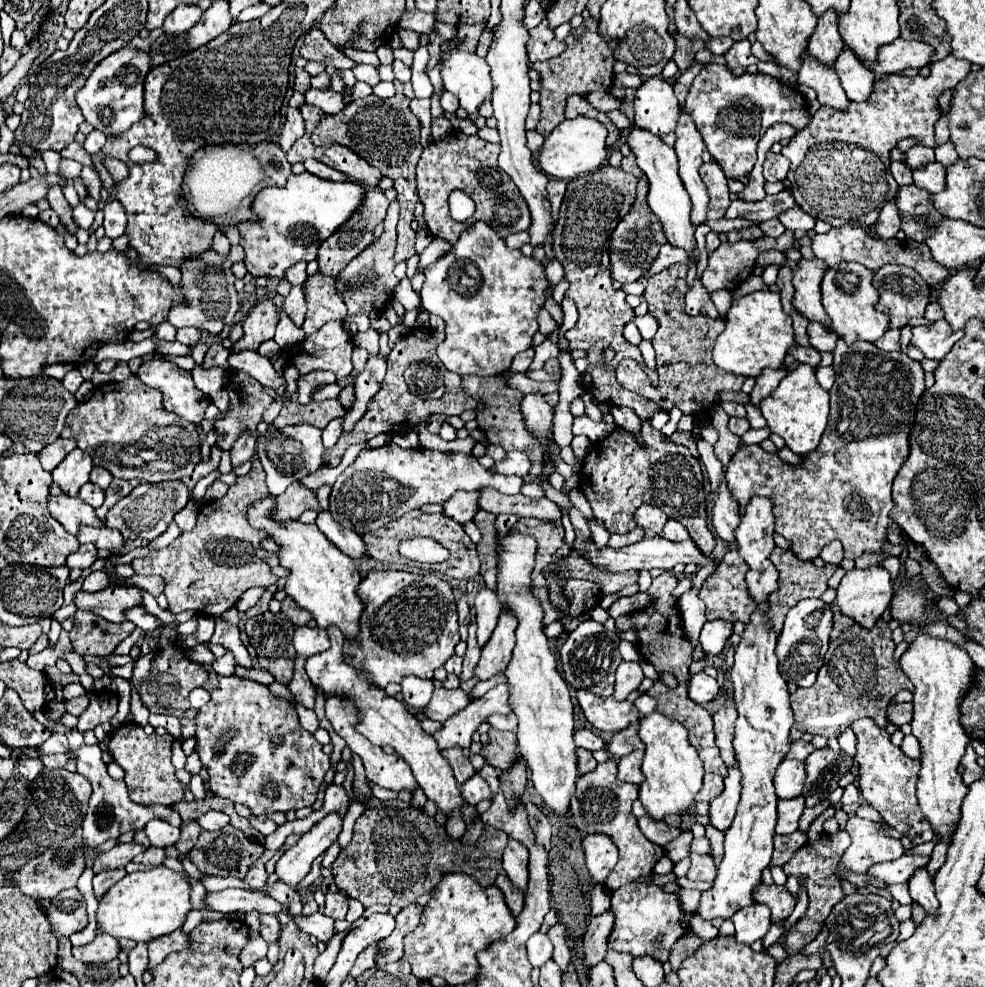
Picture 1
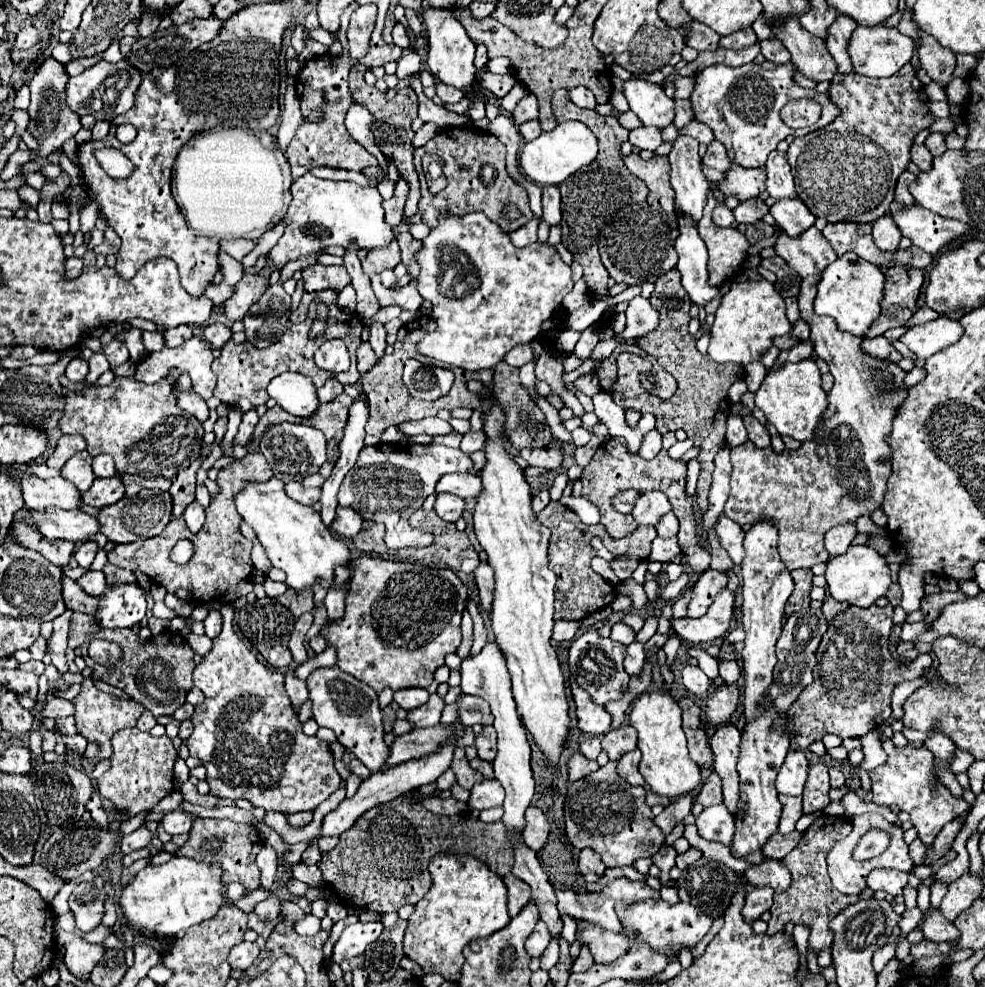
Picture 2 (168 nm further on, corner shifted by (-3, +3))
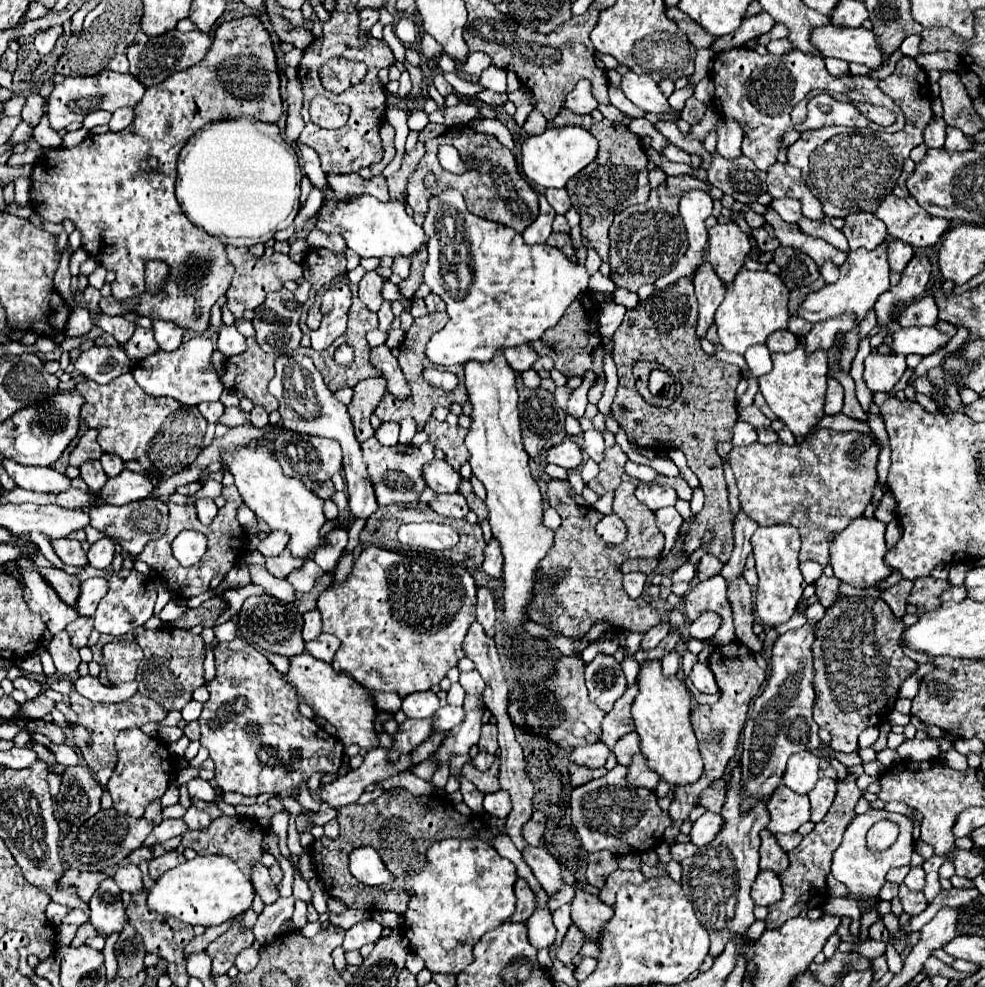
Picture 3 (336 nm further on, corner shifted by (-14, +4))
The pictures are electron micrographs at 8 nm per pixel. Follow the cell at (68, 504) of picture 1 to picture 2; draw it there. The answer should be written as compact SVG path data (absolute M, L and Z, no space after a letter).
M28 471L10 473L12 479L20 483L22 497L28 509L44 509L48 505L56 505L62 509L78 509L80 491L68 483L64 477L56 479L40 479Z

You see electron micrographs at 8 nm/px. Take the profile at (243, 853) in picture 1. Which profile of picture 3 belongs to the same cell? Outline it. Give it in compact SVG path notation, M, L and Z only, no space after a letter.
M221 816L221 818L213 820L207 830L201 830L201 832L187 830L185 836L183 836L183 846L193 848L197 854L223 854L223 856L229 856L241 868L241 872L247 878L251 878L253 866L261 862L263 836L265 836L263 828L253 818L247 818L247 816Z

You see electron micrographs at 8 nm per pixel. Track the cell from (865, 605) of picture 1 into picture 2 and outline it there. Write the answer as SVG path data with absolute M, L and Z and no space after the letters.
M850 545L846 553L830 557L826 563L824 577L828 583L828 591L836 601L846 601L848 605L858 607L870 607L890 587L890 569L884 557L880 557L868 545Z

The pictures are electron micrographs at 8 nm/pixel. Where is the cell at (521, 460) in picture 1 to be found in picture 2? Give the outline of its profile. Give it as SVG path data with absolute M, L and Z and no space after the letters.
M558 447L548 449L522 449L520 457L526 459L532 467L544 467L544 469L560 469L564 463L564 451Z

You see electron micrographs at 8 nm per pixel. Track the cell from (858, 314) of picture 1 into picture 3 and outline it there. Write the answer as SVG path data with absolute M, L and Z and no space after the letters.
M885 244L875 248L873 252L865 248L857 248L849 252L847 260L839 268L839 280L835 284L827 284L823 290L813 292L805 298L805 302L799 308L799 316L809 320L809 322L821 322L829 318L839 318L843 314L853 314L855 322L861 324L865 316L873 310L877 298L891 288L889 282L889 264L887 264L887 254L885 254Z

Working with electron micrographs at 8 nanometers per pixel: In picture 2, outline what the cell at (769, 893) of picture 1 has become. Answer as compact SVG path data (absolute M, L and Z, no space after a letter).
M764 859L760 865L752 865L744 871L744 875L748 877L748 881L754 887L772 887L776 893L784 893L790 885L790 871L788 867L784 867L782 861L776 859Z

